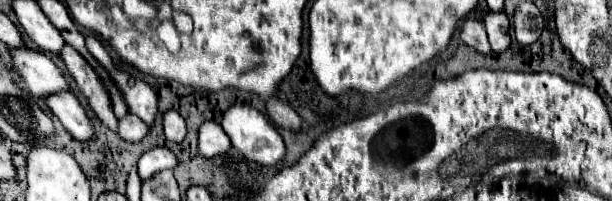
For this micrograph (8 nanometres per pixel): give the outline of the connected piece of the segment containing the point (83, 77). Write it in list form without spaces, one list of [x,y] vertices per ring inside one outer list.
[[[63,45],[59,57],[63,59],[69,75],[75,79],[81,95],[87,101],[87,107],[93,111],[93,115],[109,129],[117,131],[117,117],[111,111],[111,101],[107,95],[107,89],[103,87],[97,73],[89,67],[89,63],[71,47]]]

